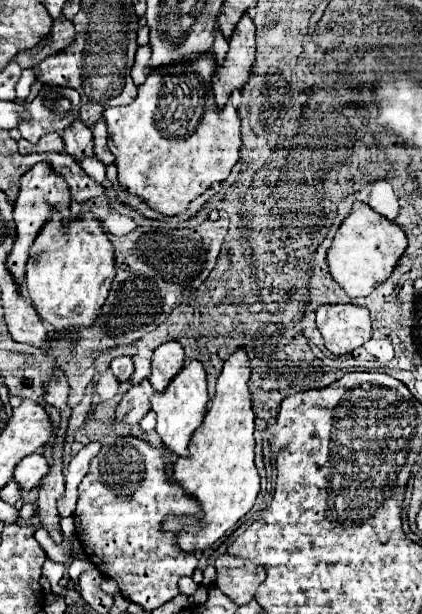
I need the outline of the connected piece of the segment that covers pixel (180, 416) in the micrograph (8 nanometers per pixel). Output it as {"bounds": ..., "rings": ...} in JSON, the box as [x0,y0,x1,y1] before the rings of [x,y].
{"bounds":[151,360,207,456],"rings":[[[199,360],[187,362],[177,376],[169,382],[165,392],[153,394],[151,400],[151,410],[157,414],[157,434],[161,436],[163,444],[171,448],[177,456],[187,456],[187,444],[191,440],[191,434],[195,428],[201,426],[203,416],[205,416],[205,406],[207,406],[207,382],[205,382],[205,368]]]}

